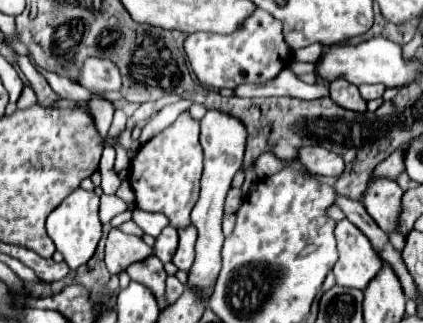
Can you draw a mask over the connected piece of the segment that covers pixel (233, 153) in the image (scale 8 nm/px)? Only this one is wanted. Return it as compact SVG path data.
M208 111L202 117L202 133L200 143L204 147L204 173L200 181L200 199L192 209L192 217L196 217L196 229L198 229L198 241L196 241L196 259L190 267L190 279L186 283L188 289L194 289L202 299L208 299L214 289L214 281L220 273L220 251L222 251L222 215L224 215L224 199L230 189L234 173L242 165L244 147L246 147L246 129L244 125L220 111Z

